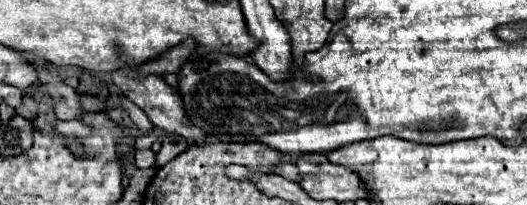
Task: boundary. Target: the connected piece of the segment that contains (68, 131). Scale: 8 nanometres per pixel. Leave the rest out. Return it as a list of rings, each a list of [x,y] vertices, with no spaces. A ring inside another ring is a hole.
[[[74,119],[74,121],[58,121],[58,131],[60,135],[66,135],[66,137],[88,137],[92,133],[92,129],[86,125],[82,127],[82,121],[80,119]]]

